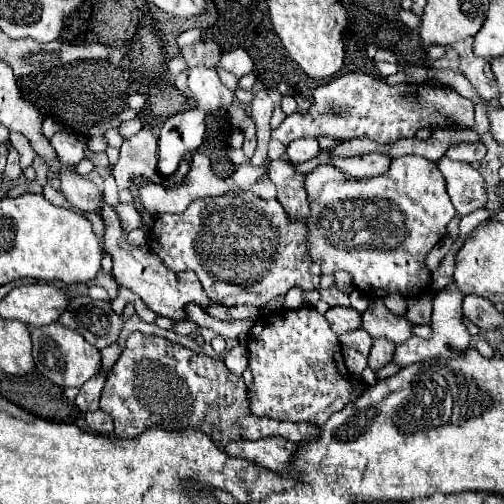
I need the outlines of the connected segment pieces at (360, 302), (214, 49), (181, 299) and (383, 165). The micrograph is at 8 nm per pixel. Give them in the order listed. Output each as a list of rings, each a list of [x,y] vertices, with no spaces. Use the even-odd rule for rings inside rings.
[[[355,289],[350,295],[349,295],[351,307],[357,310],[359,313],[363,313],[365,309],[367,309],[369,305],[369,299],[367,296],[363,295],[361,291],[358,289]]]
[[[197,41],[181,47],[177,55],[183,57],[189,67],[197,67],[197,65],[215,67],[221,59],[221,47],[215,41]]]
[[[103,203],[99,209],[99,215],[103,219],[105,225],[105,235],[103,235],[103,243],[105,243],[105,251],[113,257],[113,277],[121,287],[131,289],[133,293],[137,293],[143,303],[153,309],[157,315],[165,315],[169,319],[185,319],[185,305],[187,303],[199,303],[201,307],[209,305],[209,297],[205,297],[201,283],[197,281],[197,277],[193,275],[193,271],[185,271],[185,273],[173,273],[171,269],[165,269],[163,261],[153,253],[153,251],[139,251],[137,247],[127,243],[127,231],[121,225],[119,215],[115,213],[115,209],[109,203]]]
[[[367,153],[367,155],[359,155],[351,159],[341,159],[341,157],[331,157],[331,159],[337,169],[357,179],[377,177],[381,173],[387,173],[391,165],[391,157],[385,153]]]

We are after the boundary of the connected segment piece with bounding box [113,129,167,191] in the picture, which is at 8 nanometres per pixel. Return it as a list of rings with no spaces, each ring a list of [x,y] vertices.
[[[143,129],[137,135],[125,139],[121,145],[119,163],[113,167],[113,177],[117,181],[117,187],[121,191],[129,189],[129,183],[139,175],[167,187],[167,181],[158,172],[157,163],[158,139],[150,131]]]

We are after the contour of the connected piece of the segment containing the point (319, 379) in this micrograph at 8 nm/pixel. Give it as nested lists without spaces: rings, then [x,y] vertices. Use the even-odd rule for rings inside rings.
[[[313,305],[281,311],[267,319],[259,317],[249,331],[247,349],[253,373],[253,389],[249,393],[251,413],[259,417],[323,425],[335,411],[355,401],[351,393],[353,379],[343,363],[339,339]]]

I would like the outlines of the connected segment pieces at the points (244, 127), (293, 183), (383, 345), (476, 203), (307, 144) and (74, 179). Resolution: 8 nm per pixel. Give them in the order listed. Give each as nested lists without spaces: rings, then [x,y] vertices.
[[[233,103],[229,107],[229,117],[231,117],[231,123],[235,129],[243,131],[245,135],[245,143],[243,143],[243,151],[247,157],[253,155],[255,151],[255,143],[257,143],[257,129],[253,125],[253,119],[249,117],[249,113],[245,109],[239,107],[239,103]]]
[[[275,159],[269,165],[269,179],[277,187],[277,201],[283,205],[291,223],[307,223],[309,199],[305,193],[305,175],[289,161]]]
[[[379,337],[379,339],[373,339],[373,345],[371,345],[371,353],[369,353],[369,367],[373,371],[381,369],[383,365],[387,365],[393,357],[393,349],[395,345],[387,339],[387,337]]]
[[[441,157],[437,161],[437,167],[447,181],[447,193],[461,217],[485,207],[485,181],[469,163],[457,163]]]
[[[295,139],[287,145],[285,155],[291,163],[305,163],[319,153],[319,143],[315,139]]]
[[[65,171],[61,173],[59,179],[61,179],[61,193],[75,209],[79,209],[83,213],[99,209],[103,195],[89,179],[73,175],[73,173],[65,173]]]

